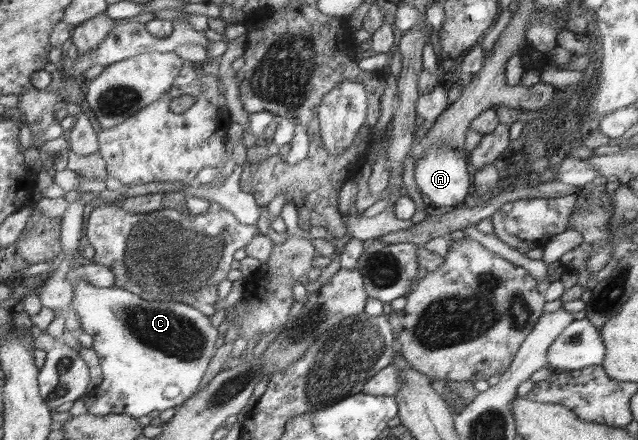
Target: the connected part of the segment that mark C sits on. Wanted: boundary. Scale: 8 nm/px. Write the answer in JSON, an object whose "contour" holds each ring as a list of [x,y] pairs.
{"contour":[[[80,280],[78,284],[74,284],[73,297],[69,309],[72,309],[75,311],[75,314],[79,315],[81,328],[93,338],[93,352],[98,353],[102,360],[102,382],[93,388],[91,395],[87,394],[84,399],[87,412],[95,416],[127,414],[137,419],[141,418],[141,416],[151,414],[151,412],[155,412],[155,410],[163,412],[163,410],[167,410],[167,408],[181,407],[184,402],[187,402],[191,396],[196,394],[197,388],[203,379],[203,374],[205,374],[205,370],[207,370],[207,364],[209,364],[209,360],[211,360],[213,354],[215,354],[217,338],[221,338],[221,336],[217,336],[217,330],[211,326],[209,316],[201,310],[194,308],[193,305],[184,304],[183,302],[169,302],[168,300],[148,302],[126,289],[117,287],[98,288],[87,280]]]}

